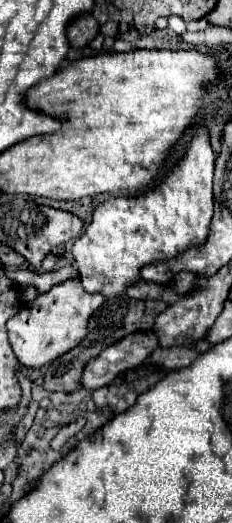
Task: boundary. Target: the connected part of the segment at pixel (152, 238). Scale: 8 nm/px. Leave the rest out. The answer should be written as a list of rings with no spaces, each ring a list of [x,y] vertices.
[[[204,122],[194,126],[194,134],[186,144],[184,158],[178,160],[168,172],[164,172],[158,186],[140,196],[118,196],[104,200],[92,214],[92,222],[74,242],[72,254],[80,272],[80,280],[86,292],[100,292],[106,298],[124,294],[126,286],[140,280],[140,268],[154,260],[168,260],[186,250],[188,246],[202,244],[208,236],[210,218],[214,210],[212,200],[212,174],[214,174],[214,152],[210,148],[210,134]]]

